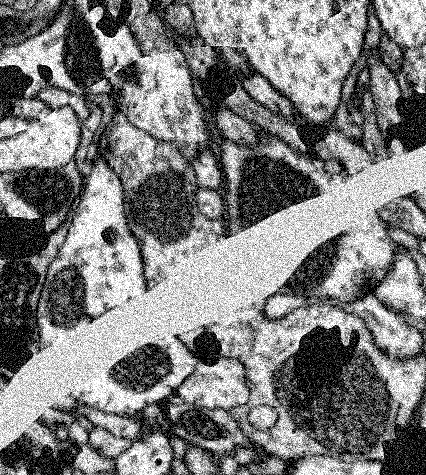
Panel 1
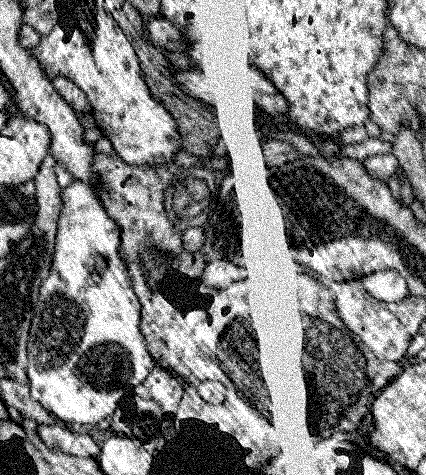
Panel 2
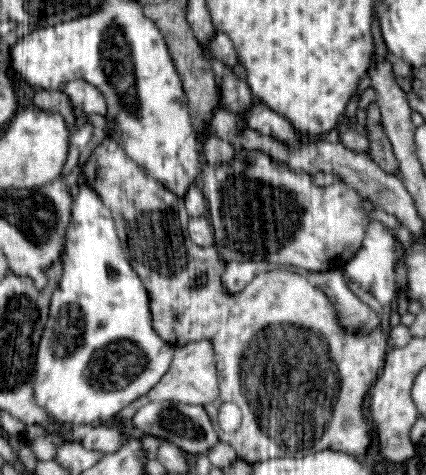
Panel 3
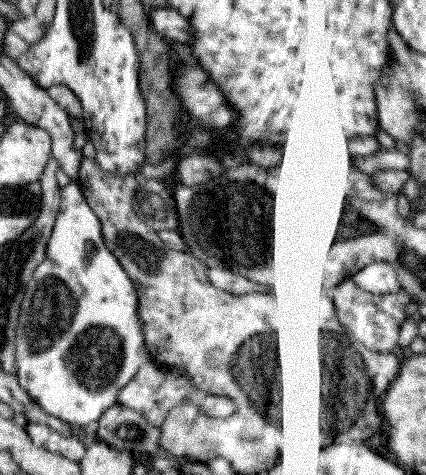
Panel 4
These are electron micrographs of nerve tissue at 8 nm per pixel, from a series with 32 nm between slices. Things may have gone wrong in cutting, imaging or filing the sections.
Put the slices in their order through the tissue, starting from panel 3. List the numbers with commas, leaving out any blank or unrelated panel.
3, 1, 4, 2

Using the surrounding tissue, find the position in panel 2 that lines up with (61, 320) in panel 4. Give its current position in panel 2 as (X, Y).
(70, 338)

